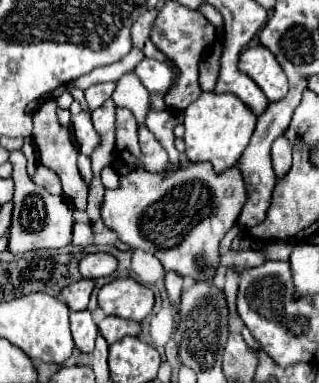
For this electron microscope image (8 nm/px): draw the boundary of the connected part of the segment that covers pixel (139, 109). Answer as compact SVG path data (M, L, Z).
M127 72L119 82L117 82L117 88L111 96L111 100L117 104L117 106L125 106L129 108L137 122L143 124L145 122L145 116L147 116L147 110L149 110L149 92L141 86L139 78L133 74L133 72Z

